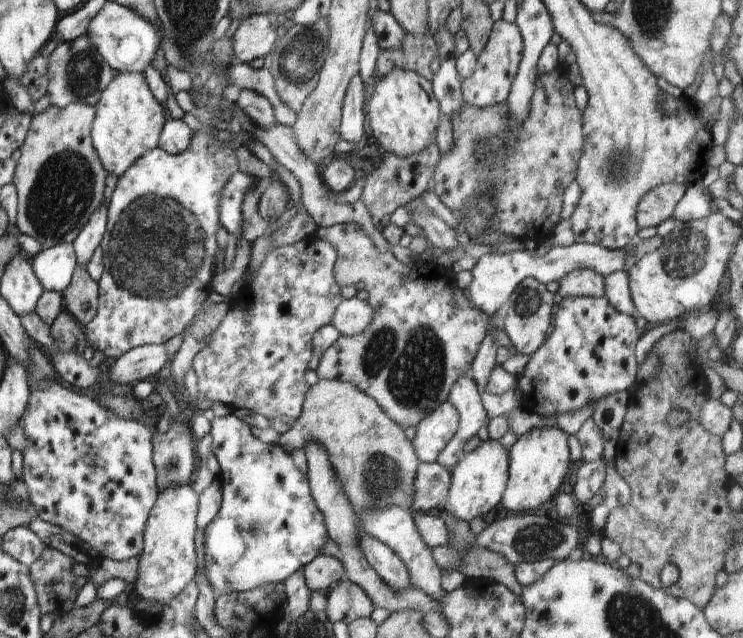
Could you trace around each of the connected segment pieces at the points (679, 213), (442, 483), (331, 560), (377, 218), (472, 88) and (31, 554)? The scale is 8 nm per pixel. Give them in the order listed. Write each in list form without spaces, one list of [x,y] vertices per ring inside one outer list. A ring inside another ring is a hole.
[[[700,180],[687,187],[684,196],[680,199],[673,212],[672,217],[677,223],[701,219],[712,212],[710,209],[712,196],[703,183],[704,181]]]
[[[420,463],[415,476],[412,513],[430,512],[446,506],[451,485],[451,471],[438,463]]]
[[[319,554],[303,566],[306,586],[314,591],[327,591],[342,580],[345,568],[342,561],[330,555]]]
[[[434,142],[422,152],[407,157],[399,157],[386,152],[382,164],[378,168],[372,168],[365,180],[359,199],[368,209],[374,226],[381,233],[390,223],[390,215],[398,207],[408,205],[428,189],[428,182],[433,180],[440,157],[439,148]]]
[[[497,20],[490,31],[484,50],[477,56],[476,70],[461,80],[461,95],[466,105],[486,108],[502,104],[508,98],[512,81],[516,76],[523,51],[523,40],[516,23]]]
[[[16,527],[3,534],[1,550],[24,566],[34,564],[45,548],[43,540],[30,527]]]

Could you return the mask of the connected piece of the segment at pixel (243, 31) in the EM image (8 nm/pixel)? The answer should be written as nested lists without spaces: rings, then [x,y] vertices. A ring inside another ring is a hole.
[[[251,15],[242,19],[234,35],[233,56],[248,63],[256,58],[265,58],[275,42],[280,42],[278,33],[267,15]]]

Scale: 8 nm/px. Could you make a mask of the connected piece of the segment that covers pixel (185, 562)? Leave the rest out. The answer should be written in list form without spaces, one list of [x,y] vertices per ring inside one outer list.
[[[178,483],[163,491],[152,507],[143,532],[143,549],[139,556],[136,590],[144,600],[168,602],[196,576],[197,556],[195,532],[197,529],[197,500],[199,495],[190,483]]]

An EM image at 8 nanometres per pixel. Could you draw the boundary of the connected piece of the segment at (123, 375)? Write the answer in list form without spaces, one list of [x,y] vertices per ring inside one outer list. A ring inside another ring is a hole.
[[[164,344],[142,345],[130,349],[109,362],[110,380],[116,384],[154,380],[169,360]]]

